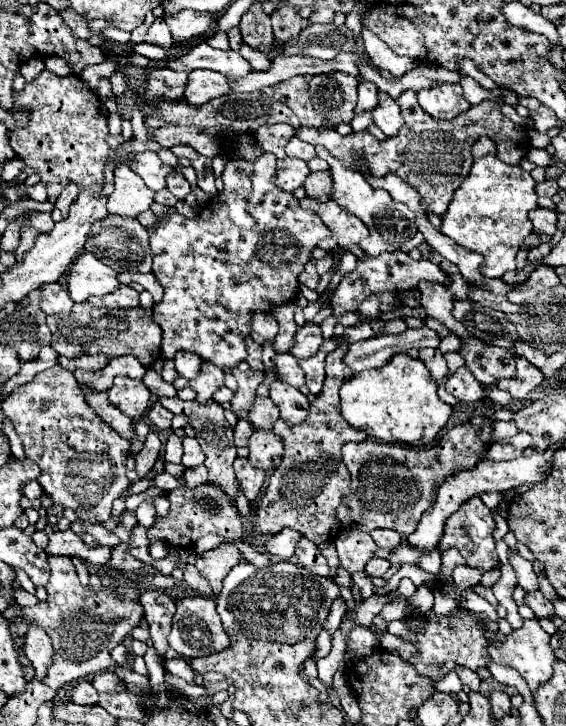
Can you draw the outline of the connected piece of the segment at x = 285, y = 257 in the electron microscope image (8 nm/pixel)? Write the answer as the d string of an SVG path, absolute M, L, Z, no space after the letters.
M264 153L260 155L256 161L246 161L246 159L238 159L238 161L228 161L222 173L222 181L224 181L224 191L218 193L216 197L210 199L208 207L202 207L202 211L198 213L198 217L194 219L186 219L180 213L174 213L170 217L160 219L152 229L148 229L150 233L150 249L152 249L152 273L156 275L156 279L160 281L160 285L164 287L164 297L160 303L154 305L154 319L162 329L162 355L166 359L174 359L174 355L178 351L188 351L188 353L196 353L198 357L202 357L204 361L224 369L224 367L236 367L238 363L246 361L248 351L246 351L246 337L250 337L252 331L252 319L256 313L262 311L270 311L276 305L288 303L296 293L298 293L298 275L304 271L306 263L312 259L312 249L318 245L320 239L328 237L330 231L324 227L324 221L314 213L314 211L306 211L300 207L298 199L294 197L294 193L282 191L274 181L276 181L276 155L272 153Z

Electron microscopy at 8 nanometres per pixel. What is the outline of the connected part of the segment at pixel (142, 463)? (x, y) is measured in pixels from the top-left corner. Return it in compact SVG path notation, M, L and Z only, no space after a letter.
M149 432L144 448L135 456L135 470L138 472L139 480L147 476L147 472L156 463L161 448L161 442L158 435L154 432Z

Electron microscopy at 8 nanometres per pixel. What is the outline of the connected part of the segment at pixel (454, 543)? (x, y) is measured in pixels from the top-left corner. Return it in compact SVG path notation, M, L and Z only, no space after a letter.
M472 497L466 503L462 503L460 509L454 511L448 517L448 521L444 525L444 535L442 535L442 539L440 539L436 549L438 551L448 551L448 549L456 547L460 551L460 555L466 559L468 567L478 569L480 573L486 573L486 571L492 571L492 569L500 567L500 559L498 559L496 549L494 549L492 531L494 531L492 511L482 503L480 497Z

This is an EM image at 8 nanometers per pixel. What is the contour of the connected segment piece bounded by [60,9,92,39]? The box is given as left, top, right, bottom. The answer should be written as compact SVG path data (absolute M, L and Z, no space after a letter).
M64 9L64 11L60 11L60 17L64 19L64 23L68 23L68 27L72 29L74 35L80 35L82 39L88 39L92 35L92 31L88 29L88 23L84 19L80 19L80 15L76 15L74 11Z

